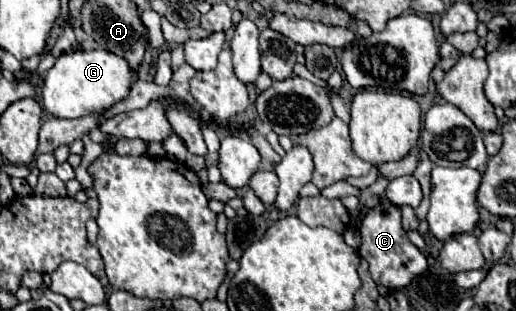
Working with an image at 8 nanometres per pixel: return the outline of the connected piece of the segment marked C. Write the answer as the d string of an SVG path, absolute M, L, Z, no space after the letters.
M383 200L365 214L359 232L361 232L359 254L369 262L371 278L377 284L383 284L387 288L403 288L415 276L427 270L427 258L409 242L405 230L401 228L401 214L397 206L389 204L387 200Z

